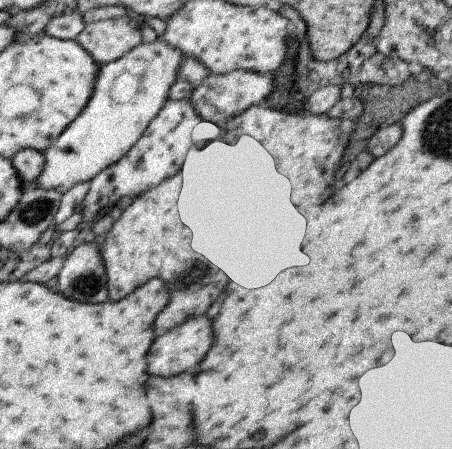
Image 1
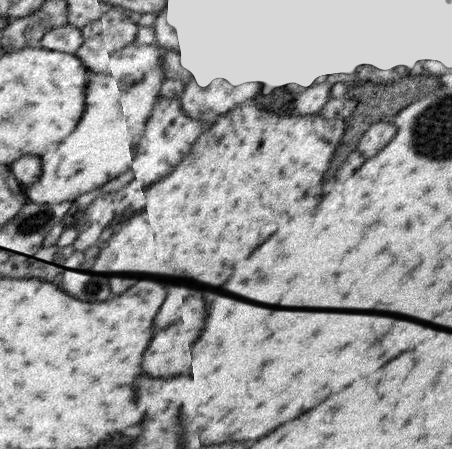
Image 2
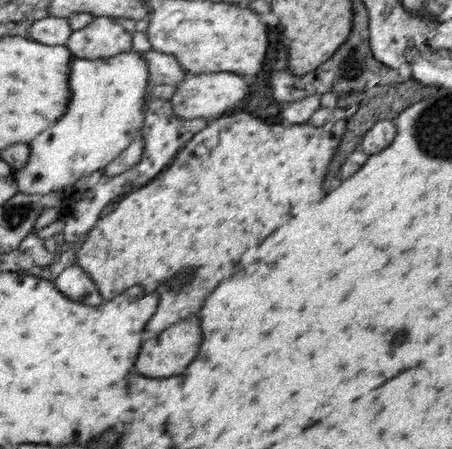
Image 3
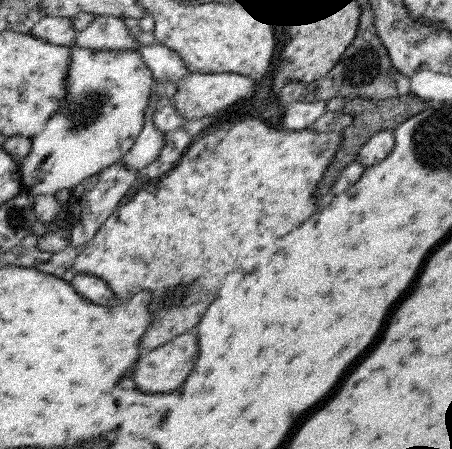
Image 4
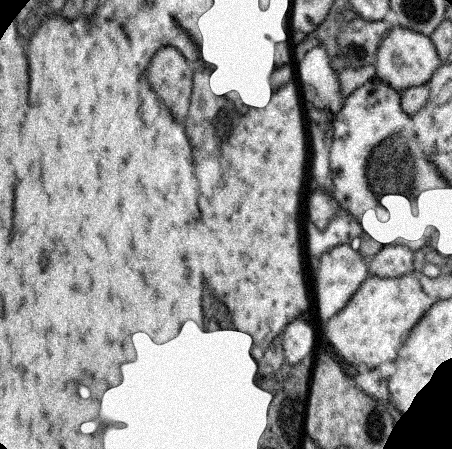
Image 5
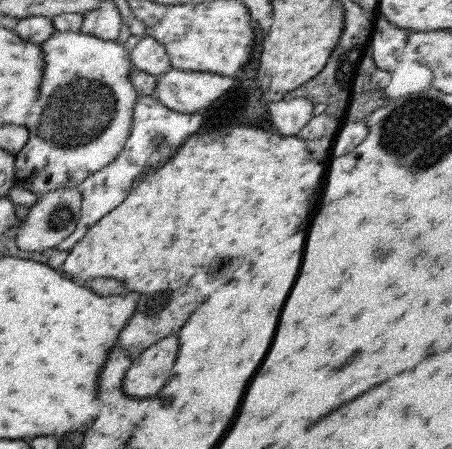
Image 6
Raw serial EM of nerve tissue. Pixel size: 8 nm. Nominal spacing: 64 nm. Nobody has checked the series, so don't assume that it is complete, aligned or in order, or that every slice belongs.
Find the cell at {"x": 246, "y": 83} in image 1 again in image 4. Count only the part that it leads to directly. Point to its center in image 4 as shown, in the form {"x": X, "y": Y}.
{"x": 203, "y": 95}

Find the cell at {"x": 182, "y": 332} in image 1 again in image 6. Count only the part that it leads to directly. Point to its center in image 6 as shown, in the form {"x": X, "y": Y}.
{"x": 149, "y": 373}

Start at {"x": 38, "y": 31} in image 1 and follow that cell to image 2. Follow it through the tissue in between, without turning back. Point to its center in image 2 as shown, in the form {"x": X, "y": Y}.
{"x": 24, "y": 32}

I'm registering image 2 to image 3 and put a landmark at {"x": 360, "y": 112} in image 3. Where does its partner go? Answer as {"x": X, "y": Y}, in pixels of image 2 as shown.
{"x": 352, "y": 114}

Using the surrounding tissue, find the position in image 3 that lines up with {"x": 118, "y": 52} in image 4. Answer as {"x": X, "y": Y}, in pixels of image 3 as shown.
{"x": 109, "y": 53}

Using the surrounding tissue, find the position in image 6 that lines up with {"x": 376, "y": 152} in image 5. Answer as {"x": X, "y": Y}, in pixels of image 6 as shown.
{"x": 76, "y": 135}

